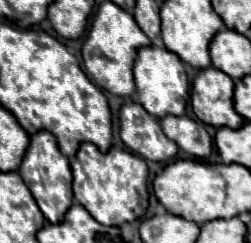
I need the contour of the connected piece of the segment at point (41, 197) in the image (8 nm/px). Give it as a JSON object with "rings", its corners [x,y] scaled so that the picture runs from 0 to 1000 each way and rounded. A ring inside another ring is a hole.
{"rings":[[[155,539],[139,556],[124,556],[124,597],[92,646],[92,671],[76,687],[76,720],[92,728],[100,761],[116,770],[116,786],[131,794],[155,860],[171,868],[179,901],[195,918],[235,918],[251,909],[259,868],[283,852],[291,835],[291,794],[283,794],[283,695],[275,695],[275,663],[267,646],[251,646],[251,630],[235,630],[227,580],[211,547],[187,539]]]}

